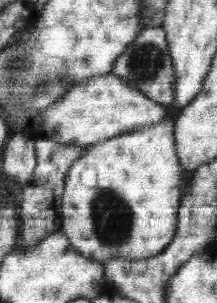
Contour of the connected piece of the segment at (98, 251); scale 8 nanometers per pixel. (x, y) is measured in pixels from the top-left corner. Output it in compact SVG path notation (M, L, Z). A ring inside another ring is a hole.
M161 120L150 126L137 128L133 131L115 136L114 138L89 145L86 149L86 154L84 154L82 158L78 158L78 160L74 162L74 166L68 170L64 179L64 190L61 200L61 232L68 237L70 244L86 258L101 263L111 258L132 260L147 259L156 256L170 244L171 238L174 238L174 233L176 232L178 209L182 194L182 190L180 190L179 186L182 184L182 176L184 176L182 169L180 169L180 163L178 163L178 157L176 157L175 138L172 130L174 130L174 124L172 124L172 122Z

